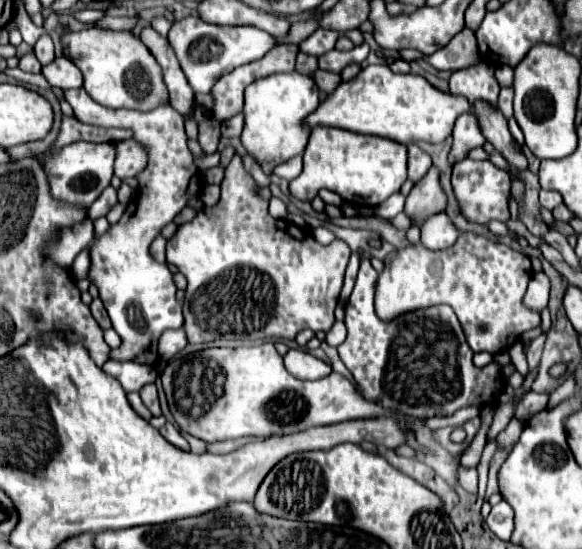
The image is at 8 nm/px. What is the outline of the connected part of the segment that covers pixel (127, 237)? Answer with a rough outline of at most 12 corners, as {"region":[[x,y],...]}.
{"region":[[66,89],[76,119],[148,143],[140,191],[90,247],[122,345],[154,367],[184,325],[152,241],[202,191],[170,101],[108,109]]}

